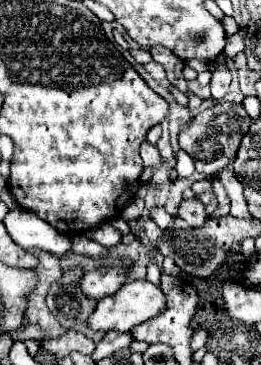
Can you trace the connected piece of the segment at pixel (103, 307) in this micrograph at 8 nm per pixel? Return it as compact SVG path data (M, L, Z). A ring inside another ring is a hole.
M132 280L132 282L126 282L118 292L114 292L110 298L102 298L94 310L94 314L90 314L86 326L90 330L102 330L102 332L108 332L108 330L118 330L118 332L128 332L132 330L134 326L146 322L148 318L154 318L158 316L162 310L164 310L164 304L166 304L166 298L162 294L162 290L154 284L150 284L148 280Z

